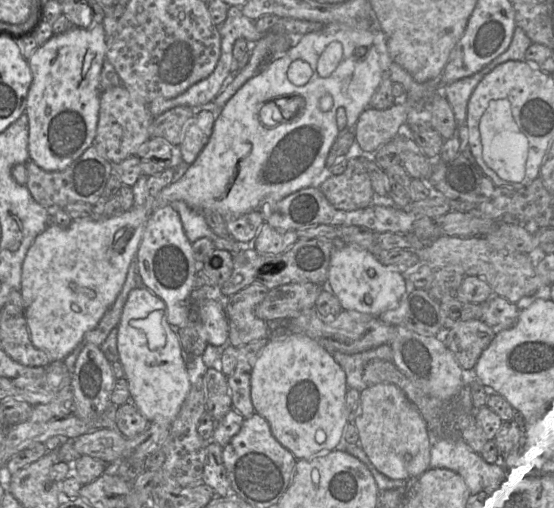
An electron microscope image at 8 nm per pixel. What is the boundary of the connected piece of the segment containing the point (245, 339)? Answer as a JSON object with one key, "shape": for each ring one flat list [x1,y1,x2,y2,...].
{"shape":[[251,284,224,299,229,324,229,344,240,348,250,342,270,337,267,321,254,313,256,306,268,292,269,289,262,284]]}

